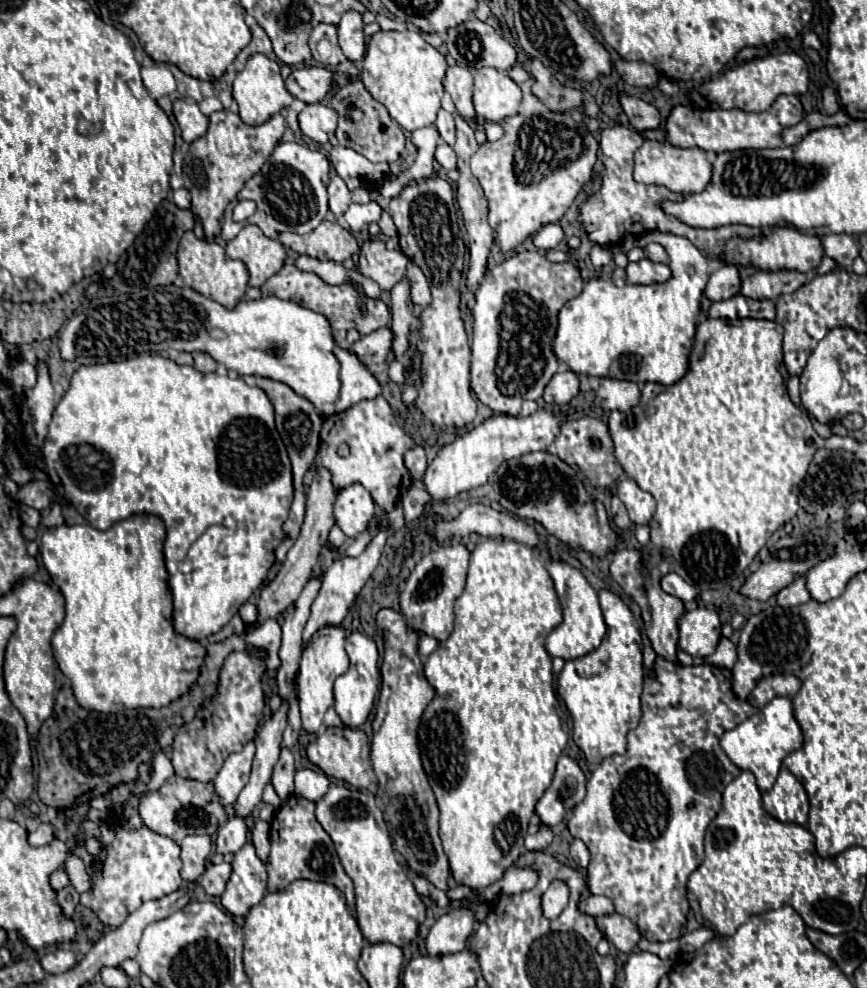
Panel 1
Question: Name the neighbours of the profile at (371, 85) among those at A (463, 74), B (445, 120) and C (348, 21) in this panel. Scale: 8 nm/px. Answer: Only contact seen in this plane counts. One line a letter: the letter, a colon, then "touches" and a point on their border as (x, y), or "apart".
A: touches (442, 81)
B: touches (436, 115)
C: touches (365, 51)

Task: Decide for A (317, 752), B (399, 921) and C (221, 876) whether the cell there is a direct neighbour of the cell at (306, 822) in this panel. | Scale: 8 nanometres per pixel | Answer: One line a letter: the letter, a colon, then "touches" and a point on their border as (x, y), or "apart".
A: apart
B: touches (336, 854)
C: apart

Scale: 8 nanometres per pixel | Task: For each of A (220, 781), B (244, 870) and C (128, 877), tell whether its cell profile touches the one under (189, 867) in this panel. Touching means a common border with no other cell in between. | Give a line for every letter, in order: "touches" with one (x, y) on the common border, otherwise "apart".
A: apart
B: apart
C: touches (181, 864)

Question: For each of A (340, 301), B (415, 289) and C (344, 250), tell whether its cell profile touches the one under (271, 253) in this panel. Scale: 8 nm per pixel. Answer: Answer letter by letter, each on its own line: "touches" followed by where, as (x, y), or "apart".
A: touches (271, 276)
B: apart
C: touches (282, 244)

